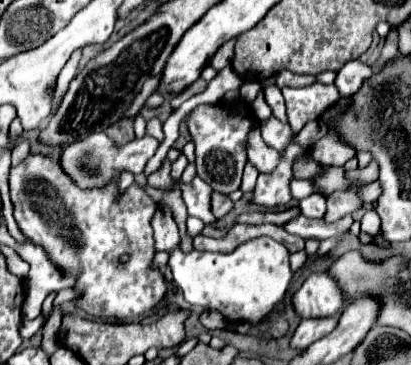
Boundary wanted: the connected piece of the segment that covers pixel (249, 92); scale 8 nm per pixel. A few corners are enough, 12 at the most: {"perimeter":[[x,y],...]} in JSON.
{"perimeter":[[246,81],[239,90],[240,98],[250,103],[256,98],[261,85]]}

